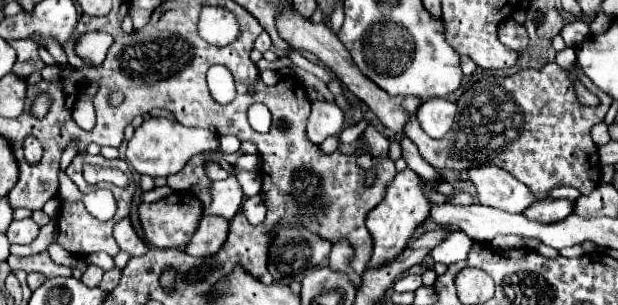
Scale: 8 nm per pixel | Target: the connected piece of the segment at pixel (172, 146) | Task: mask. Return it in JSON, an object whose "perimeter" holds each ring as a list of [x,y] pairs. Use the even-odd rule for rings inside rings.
{"perimeter":[[[152,117],[142,123],[134,131],[134,137],[128,141],[126,149],[126,161],[140,173],[150,177],[168,177],[180,171],[190,157],[204,153],[204,151],[218,151],[218,135],[208,129],[198,127],[184,127],[172,119],[166,117]]]}

